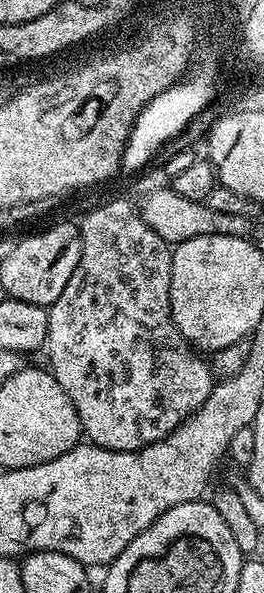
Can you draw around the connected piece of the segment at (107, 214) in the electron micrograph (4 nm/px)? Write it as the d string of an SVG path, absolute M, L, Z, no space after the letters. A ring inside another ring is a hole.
M114 199L111 203L102 203L94 207L83 219L80 219L82 233L82 252L80 261L68 277L68 285L64 285L64 293L56 297L56 301L48 308L48 333L46 334L46 346L44 355L50 358L48 370L56 377L60 389L68 393L72 405L82 422L82 430L85 438L98 447L109 451L139 451L142 447L152 445L163 439L165 435L171 435L189 415L193 415L204 401L208 401L208 393L214 388L216 375L211 364L180 333L180 329L174 324L172 309L170 308L170 278L172 277L172 247L160 237L146 222L142 220L139 208L134 207L126 199Z

